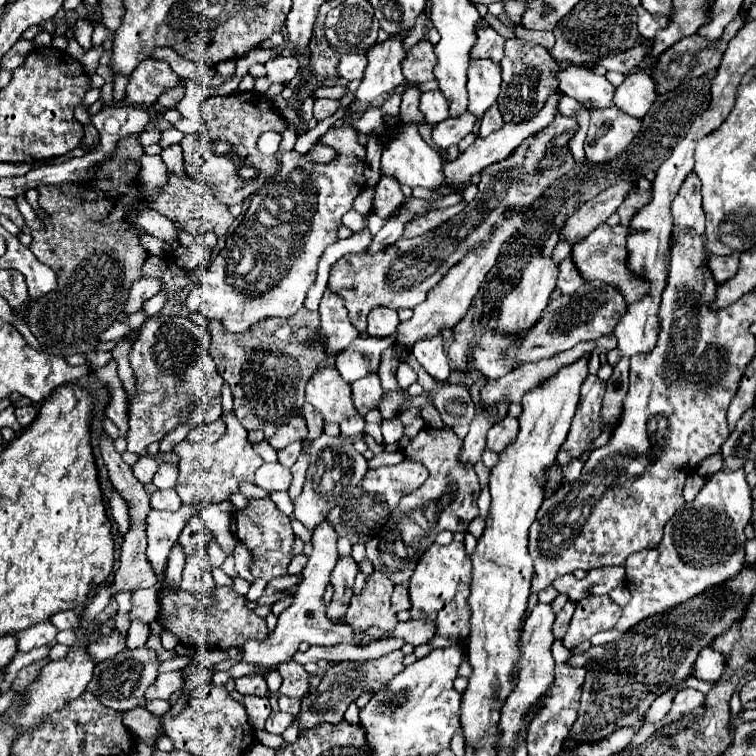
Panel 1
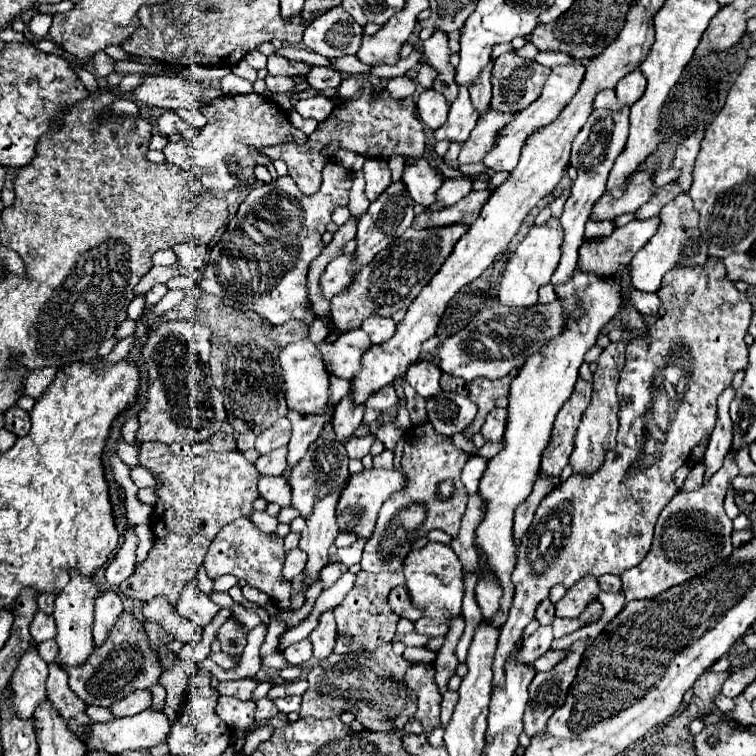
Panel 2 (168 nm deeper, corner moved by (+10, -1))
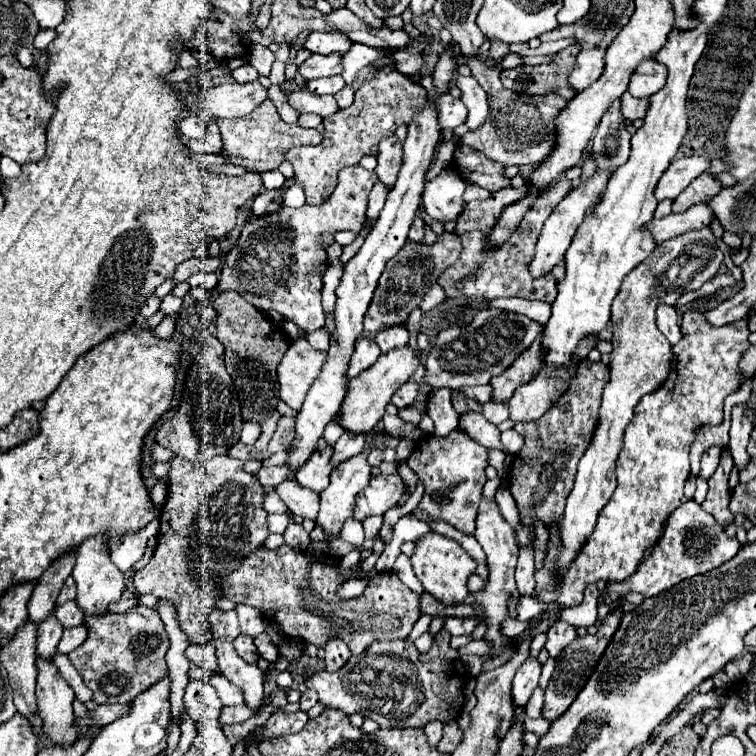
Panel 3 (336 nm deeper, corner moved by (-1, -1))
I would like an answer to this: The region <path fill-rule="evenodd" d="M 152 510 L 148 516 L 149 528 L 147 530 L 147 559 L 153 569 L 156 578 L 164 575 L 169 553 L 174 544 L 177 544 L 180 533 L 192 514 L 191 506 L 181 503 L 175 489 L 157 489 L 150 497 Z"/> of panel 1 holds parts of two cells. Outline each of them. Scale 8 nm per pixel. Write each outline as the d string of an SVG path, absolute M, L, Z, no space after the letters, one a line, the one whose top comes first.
M157 489L150 497L150 503L152 509L171 512L178 511L184 505L175 489Z
M183 505L178 511L152 509L148 516L147 559L156 578L164 575L169 553L177 544L180 533L192 514L191 506Z

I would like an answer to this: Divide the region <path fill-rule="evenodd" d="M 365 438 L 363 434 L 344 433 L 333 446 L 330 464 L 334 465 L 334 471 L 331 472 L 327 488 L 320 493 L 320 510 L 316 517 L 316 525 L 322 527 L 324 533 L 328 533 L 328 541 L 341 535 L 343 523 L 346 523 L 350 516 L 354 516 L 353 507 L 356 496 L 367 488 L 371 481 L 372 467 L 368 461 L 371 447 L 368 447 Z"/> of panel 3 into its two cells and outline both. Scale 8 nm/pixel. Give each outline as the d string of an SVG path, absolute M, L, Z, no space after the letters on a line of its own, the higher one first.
M344 433L341 435L333 446L333 455L331 455L330 464L337 467L341 462L344 462L344 460L348 460L348 458L368 448L365 438L363 434L351 435L349 433Z
M368 447L359 454L348 458L348 460L344 460L339 466L334 467L327 488L320 493L320 510L318 510L318 516L316 517L316 525L322 527L324 533L328 533L328 541L332 541L338 535L341 535L343 523L346 523L350 516L354 516L353 507L356 496L367 488L369 481L371 481L372 467L368 461L370 453L371 447Z

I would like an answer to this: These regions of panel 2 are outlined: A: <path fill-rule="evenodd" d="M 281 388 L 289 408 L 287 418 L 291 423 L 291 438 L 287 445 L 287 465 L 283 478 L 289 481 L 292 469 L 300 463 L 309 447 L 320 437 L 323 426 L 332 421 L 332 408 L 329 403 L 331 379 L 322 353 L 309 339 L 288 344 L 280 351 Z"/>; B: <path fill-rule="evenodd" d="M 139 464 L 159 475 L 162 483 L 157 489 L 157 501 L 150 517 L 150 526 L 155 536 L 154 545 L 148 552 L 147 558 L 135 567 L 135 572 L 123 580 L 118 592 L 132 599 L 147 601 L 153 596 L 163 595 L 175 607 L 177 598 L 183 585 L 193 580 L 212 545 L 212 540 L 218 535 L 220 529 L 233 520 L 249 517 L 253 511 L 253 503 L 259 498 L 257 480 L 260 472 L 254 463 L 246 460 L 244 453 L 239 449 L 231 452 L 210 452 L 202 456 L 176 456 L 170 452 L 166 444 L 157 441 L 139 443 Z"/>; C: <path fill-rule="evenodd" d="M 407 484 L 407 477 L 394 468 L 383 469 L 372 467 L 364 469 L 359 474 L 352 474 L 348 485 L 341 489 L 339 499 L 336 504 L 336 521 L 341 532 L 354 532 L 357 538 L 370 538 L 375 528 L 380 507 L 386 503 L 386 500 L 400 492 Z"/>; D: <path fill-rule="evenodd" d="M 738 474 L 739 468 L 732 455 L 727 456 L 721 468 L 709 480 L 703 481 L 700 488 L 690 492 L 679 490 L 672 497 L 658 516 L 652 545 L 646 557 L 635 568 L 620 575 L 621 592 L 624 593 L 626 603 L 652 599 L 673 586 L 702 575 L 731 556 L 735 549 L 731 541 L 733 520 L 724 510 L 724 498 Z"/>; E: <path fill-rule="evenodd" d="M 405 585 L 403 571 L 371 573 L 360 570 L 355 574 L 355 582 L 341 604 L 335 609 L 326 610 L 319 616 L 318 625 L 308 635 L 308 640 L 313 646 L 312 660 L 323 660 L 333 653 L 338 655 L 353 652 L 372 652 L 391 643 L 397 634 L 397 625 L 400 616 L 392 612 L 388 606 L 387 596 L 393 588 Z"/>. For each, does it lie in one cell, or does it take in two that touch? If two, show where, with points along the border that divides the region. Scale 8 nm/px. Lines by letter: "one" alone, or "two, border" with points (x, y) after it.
A: two, border (289, 410), (296, 409), (303, 413), (321, 414), (328, 412), (331, 414)
B: one
C: one
D: one
E: two, border (335, 609), (336, 636), (332, 649), (333, 652)

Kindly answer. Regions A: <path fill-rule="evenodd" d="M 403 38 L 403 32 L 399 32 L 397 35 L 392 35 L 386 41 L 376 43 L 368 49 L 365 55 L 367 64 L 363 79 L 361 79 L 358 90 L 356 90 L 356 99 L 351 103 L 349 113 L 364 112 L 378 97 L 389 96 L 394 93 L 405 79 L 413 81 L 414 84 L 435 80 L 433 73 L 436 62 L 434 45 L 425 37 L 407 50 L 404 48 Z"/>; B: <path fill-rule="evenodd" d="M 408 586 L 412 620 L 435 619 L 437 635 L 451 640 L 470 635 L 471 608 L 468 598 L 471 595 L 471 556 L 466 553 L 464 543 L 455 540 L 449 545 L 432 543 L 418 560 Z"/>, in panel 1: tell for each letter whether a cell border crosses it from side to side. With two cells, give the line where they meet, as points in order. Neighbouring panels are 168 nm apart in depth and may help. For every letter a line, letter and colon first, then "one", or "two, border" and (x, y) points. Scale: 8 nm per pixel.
A: two, border (407, 50), (402, 62), (402, 74), (405, 78)
B: one

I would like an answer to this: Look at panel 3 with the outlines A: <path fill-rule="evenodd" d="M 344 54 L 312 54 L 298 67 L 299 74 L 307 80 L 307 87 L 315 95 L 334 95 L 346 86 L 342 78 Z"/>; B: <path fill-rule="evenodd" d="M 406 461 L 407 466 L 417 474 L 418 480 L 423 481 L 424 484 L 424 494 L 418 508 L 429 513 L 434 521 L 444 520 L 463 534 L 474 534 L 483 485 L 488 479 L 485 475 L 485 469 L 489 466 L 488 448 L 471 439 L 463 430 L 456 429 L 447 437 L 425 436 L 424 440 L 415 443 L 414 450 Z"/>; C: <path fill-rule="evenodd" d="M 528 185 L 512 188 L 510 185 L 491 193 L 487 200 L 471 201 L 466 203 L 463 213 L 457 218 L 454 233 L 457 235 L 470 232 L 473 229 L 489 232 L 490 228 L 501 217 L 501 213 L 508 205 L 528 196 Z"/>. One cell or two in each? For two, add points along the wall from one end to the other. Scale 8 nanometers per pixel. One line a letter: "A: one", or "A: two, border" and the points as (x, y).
A: two, border (341, 75), (316, 77), (307, 81)
B: one
C: one

